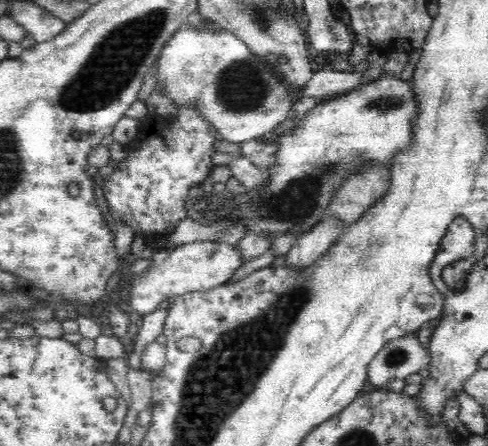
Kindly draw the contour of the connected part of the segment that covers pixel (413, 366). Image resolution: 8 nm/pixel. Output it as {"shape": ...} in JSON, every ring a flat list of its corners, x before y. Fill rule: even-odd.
{"shape":[[417,332,409,333,389,342,374,357,368,367,369,388,387,387,389,380,406,379,430,368,432,357,417,338]]}

